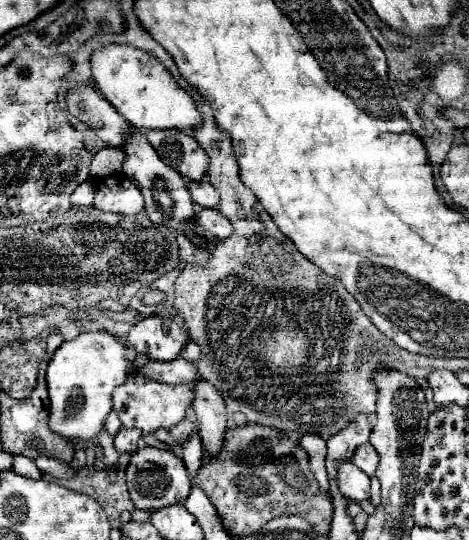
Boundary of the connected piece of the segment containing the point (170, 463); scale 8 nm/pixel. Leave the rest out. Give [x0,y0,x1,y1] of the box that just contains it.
[126,447,190,509]

